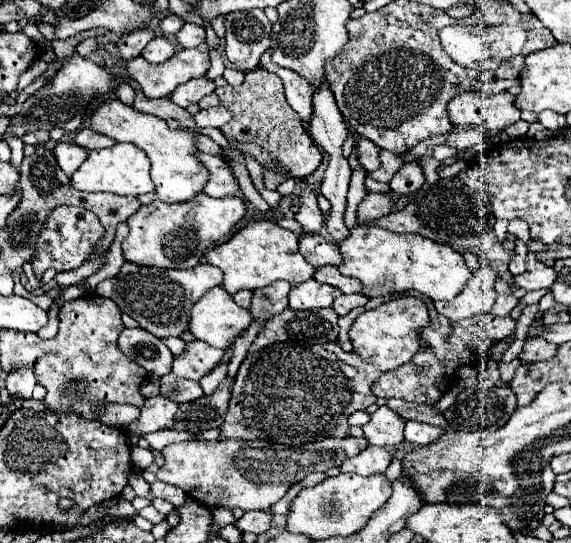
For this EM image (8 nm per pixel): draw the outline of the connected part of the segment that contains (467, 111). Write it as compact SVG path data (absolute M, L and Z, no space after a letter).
M463 92L449 102L447 112L449 120L457 126L477 124L491 132L501 132L519 120L519 108L515 108L515 94L511 92L493 96L483 92Z

